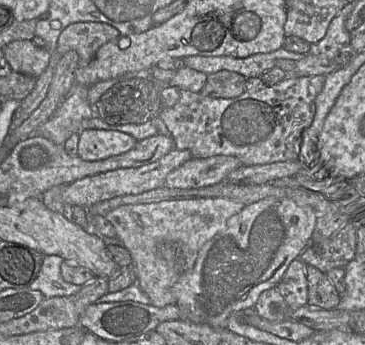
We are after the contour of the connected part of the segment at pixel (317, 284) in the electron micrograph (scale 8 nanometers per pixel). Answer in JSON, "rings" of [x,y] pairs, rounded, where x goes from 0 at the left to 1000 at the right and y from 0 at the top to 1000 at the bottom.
{"rings":[[[836,768],[836,788],[844,817],[841,884],[890,899],[923,893],[934,858],[896,797],[847,768]]]}

